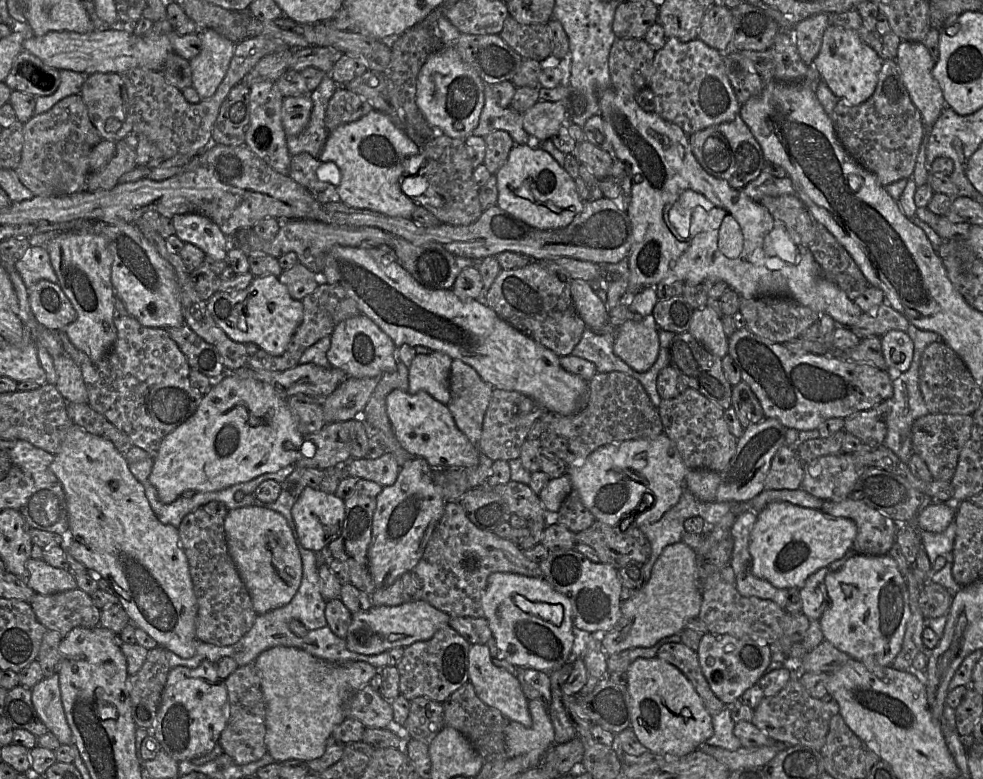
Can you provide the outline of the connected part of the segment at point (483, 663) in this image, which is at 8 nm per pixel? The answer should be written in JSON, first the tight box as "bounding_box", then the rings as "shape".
{"bounding_box":[468,644,532,727],"shape":[[[471,644],[468,654],[469,682],[474,686],[478,697],[487,705],[499,710],[510,721],[517,721],[525,727],[532,725],[528,699],[517,677],[505,668],[493,663],[490,649],[486,644]]]}

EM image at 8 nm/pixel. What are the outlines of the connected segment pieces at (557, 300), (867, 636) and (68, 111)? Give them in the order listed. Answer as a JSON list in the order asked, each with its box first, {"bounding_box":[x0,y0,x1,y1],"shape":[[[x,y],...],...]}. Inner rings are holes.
[{"bounding_box":[483,260,587,357],"shape":[[[536,260],[522,268],[501,269],[483,298],[502,320],[559,357],[571,355],[587,327],[574,307],[570,285]]]},{"bounding_box":[819,554,910,666],"shape":[[[856,554],[839,570],[829,572],[824,583],[830,600],[828,608],[819,619],[824,639],[854,660],[864,664],[891,666],[901,650],[910,618],[909,592],[897,562],[888,554],[880,556]]]},{"bounding_box":[14,95,101,196],"shape":[[[81,95],[67,96],[50,110],[35,114],[23,124],[21,159],[14,171],[34,195],[54,196],[82,191],[90,174],[88,155],[101,140]]]}]

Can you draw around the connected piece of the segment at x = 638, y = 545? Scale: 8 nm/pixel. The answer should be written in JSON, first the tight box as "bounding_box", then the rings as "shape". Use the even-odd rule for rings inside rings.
{"bounding_box":[576,520,651,569],"shape":[[[599,520],[585,530],[576,533],[576,544],[592,547],[601,562],[619,569],[628,562],[644,564],[651,552],[651,544],[640,528],[630,525],[622,531],[617,526]]]}

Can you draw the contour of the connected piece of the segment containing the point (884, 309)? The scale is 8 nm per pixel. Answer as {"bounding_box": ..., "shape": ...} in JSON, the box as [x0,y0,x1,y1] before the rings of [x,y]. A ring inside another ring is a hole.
{"bounding_box":[849,301,909,339],"shape":[[[885,301],[870,312],[862,312],[858,321],[849,328],[859,339],[864,339],[871,336],[882,337],[890,330],[908,332],[909,325],[907,318]]]}

